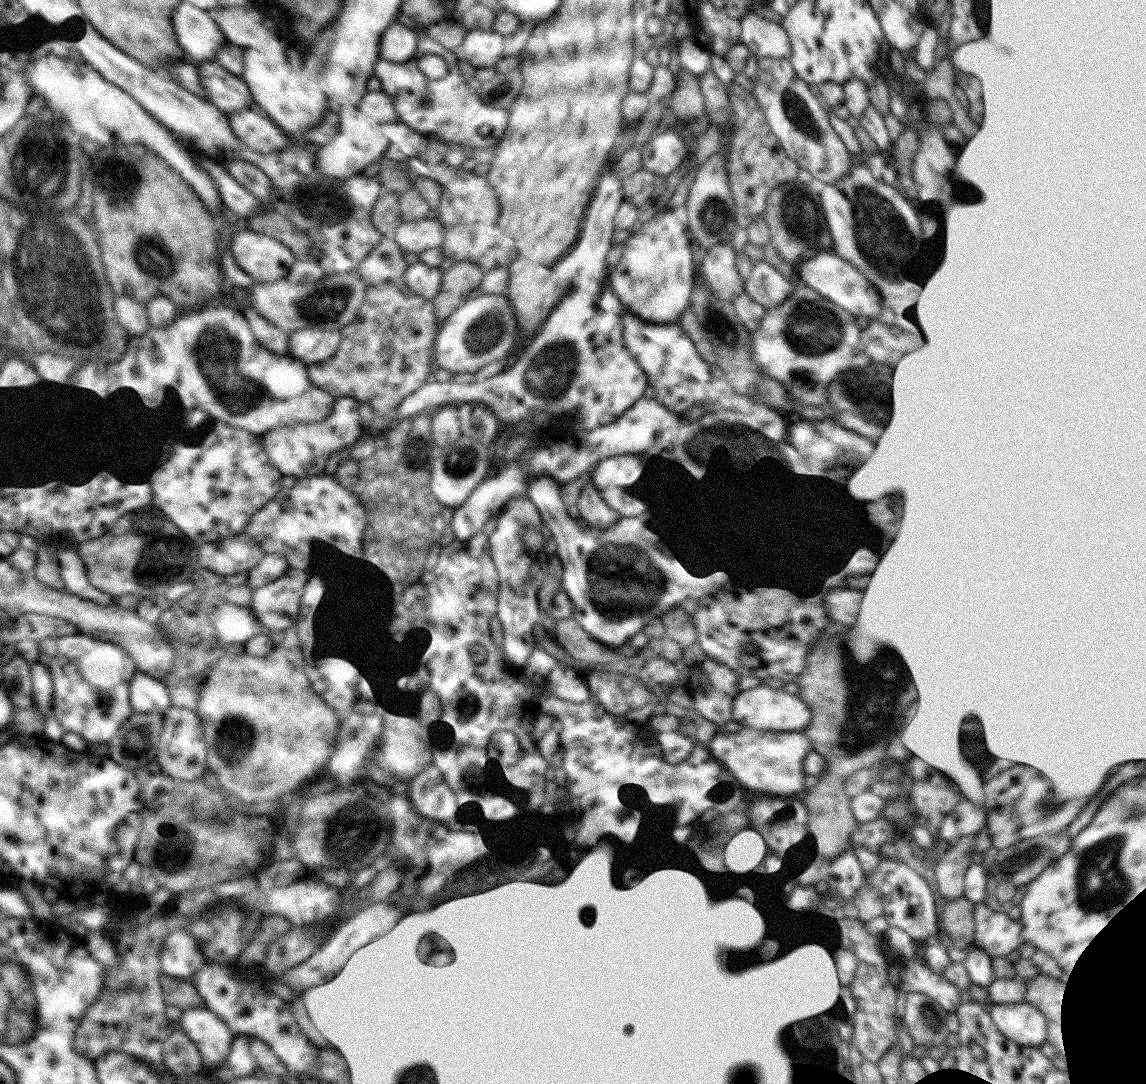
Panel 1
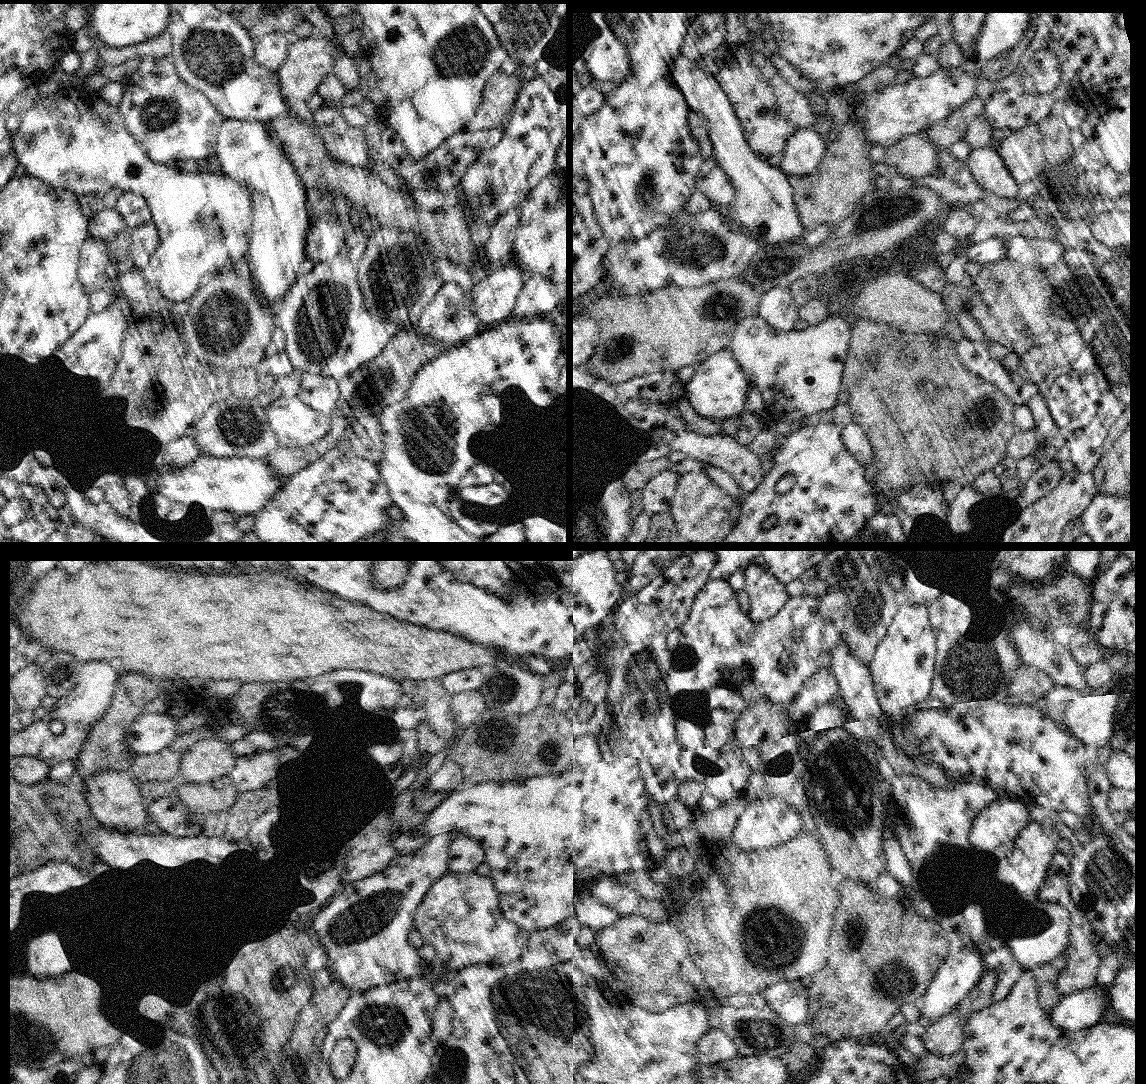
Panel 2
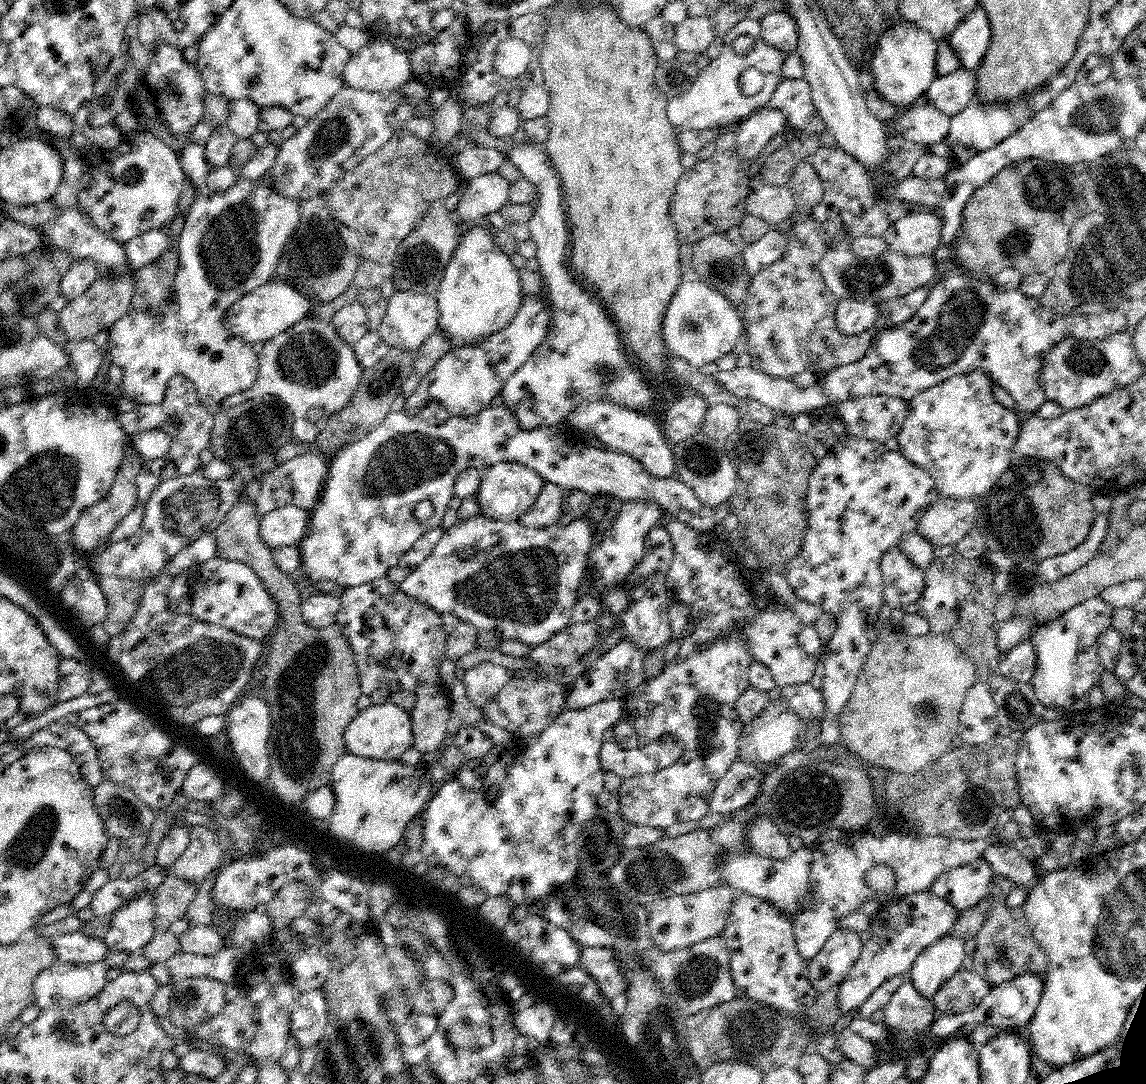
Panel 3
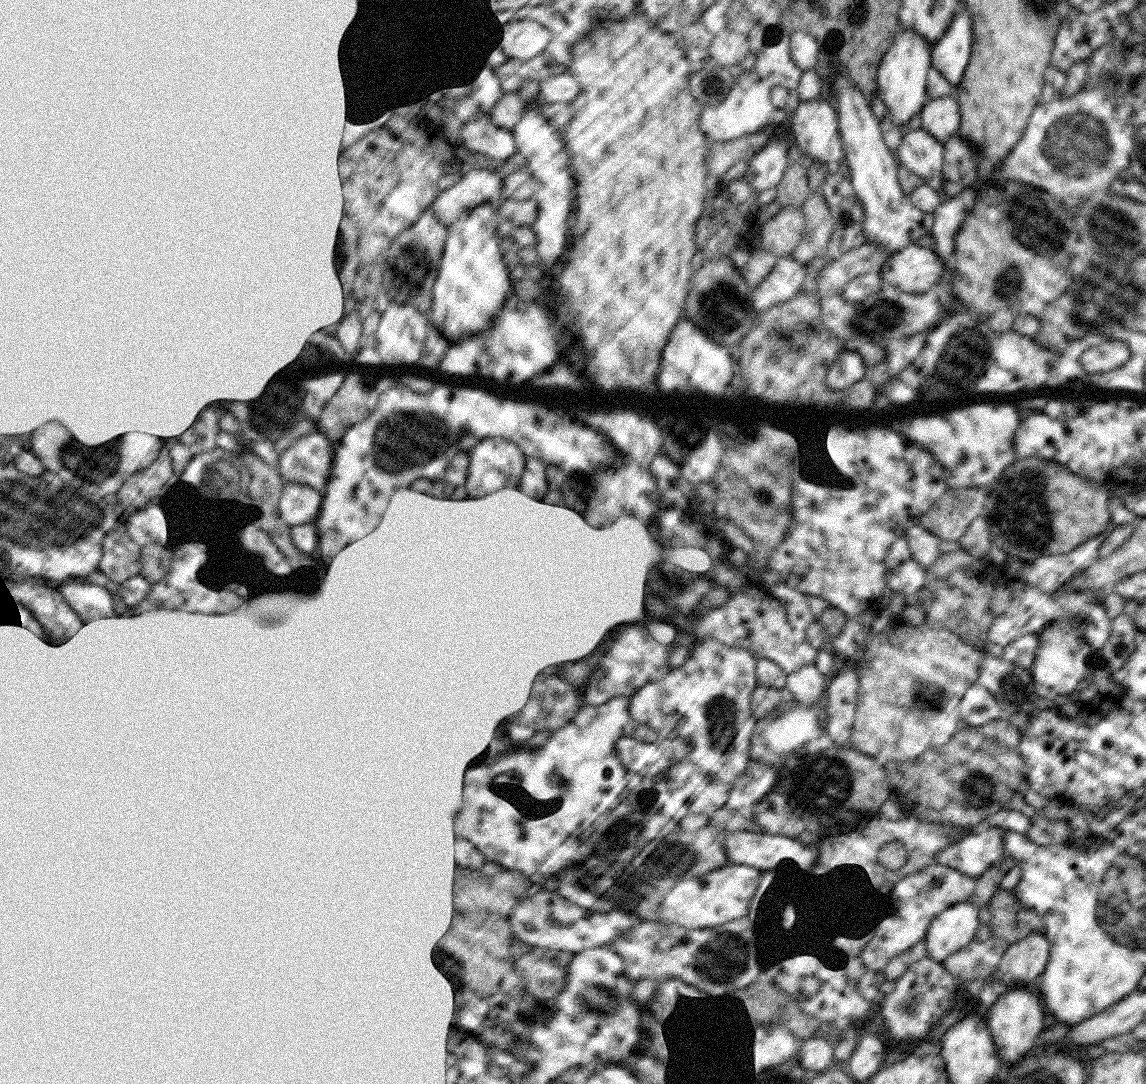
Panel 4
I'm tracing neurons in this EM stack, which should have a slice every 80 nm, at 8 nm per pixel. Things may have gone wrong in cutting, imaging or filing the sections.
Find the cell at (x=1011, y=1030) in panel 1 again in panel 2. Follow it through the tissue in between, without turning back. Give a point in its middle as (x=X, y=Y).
(x=1006, y=19)

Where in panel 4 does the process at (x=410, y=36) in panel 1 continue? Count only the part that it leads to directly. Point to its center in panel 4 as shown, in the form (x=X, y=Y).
(x=803, y=50)

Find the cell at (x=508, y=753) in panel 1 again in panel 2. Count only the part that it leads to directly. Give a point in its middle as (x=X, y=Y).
(x=768, y=596)

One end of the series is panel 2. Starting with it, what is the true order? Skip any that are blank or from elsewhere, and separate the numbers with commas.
2, 4, 3, 1

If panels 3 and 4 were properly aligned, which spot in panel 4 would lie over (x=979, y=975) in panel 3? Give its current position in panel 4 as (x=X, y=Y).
(x=988, y=944)

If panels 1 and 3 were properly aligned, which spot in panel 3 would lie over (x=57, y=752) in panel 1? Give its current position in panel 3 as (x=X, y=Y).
(x=1094, y=717)

